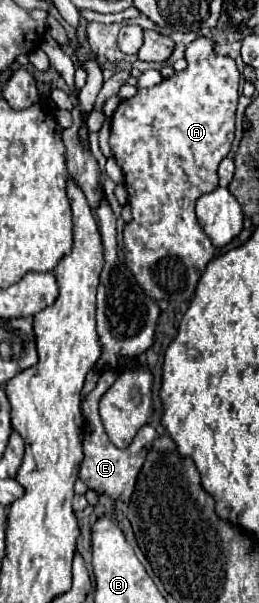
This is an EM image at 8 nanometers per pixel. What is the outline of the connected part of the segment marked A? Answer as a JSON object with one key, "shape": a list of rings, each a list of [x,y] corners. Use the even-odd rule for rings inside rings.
{"shape":[[[208,37],[192,41],[186,47],[184,57],[188,67],[182,73],[174,73],[154,87],[140,89],[132,99],[124,99],[112,115],[110,129],[110,147],[126,177],[124,185],[132,209],[132,221],[124,229],[124,261],[138,285],[152,299],[172,301],[188,301],[194,295],[206,265],[214,259],[214,245],[198,225],[194,205],[198,197],[212,193],[218,187],[218,165],[228,155],[234,141],[240,85],[240,71],[236,69],[234,59],[218,55],[214,51],[214,41]]]}

